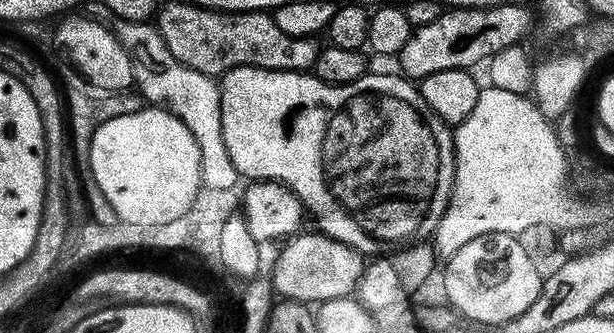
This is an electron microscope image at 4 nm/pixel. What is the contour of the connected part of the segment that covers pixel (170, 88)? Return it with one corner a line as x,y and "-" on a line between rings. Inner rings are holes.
120,19
113,24
112,30
132,61
137,94
143,100
161,105
172,112
198,142
203,160
225,160
226,146
222,140
220,125
219,84
211,76
188,69
188,65
176,61
176,57
168,53
168,45
164,45
164,37
160,37
158,28
153,22
133,23

